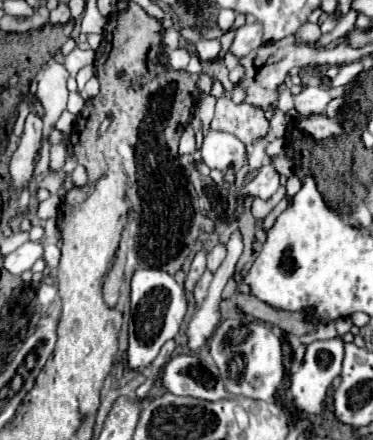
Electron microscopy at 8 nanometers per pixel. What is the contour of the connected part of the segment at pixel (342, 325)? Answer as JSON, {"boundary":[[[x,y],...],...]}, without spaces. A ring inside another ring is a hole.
{"boundary":[[[339,318],[335,324],[337,324],[339,336],[333,340],[315,340],[315,342],[307,344],[303,364],[299,366],[299,370],[295,374],[291,374],[289,392],[293,398],[293,406],[301,414],[323,414],[325,412],[327,390],[331,388],[335,376],[341,372],[341,362],[343,362],[343,340],[341,340],[341,336],[351,330],[353,322],[351,322],[351,318]]]}

